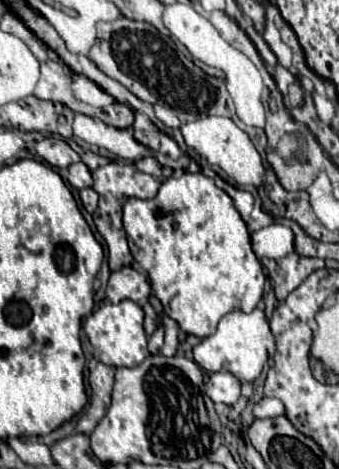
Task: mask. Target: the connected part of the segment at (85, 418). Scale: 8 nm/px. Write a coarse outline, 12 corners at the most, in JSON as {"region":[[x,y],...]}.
{"region":[[115,368],[89,374],[91,402],[75,432],[91,434],[111,404]]}

